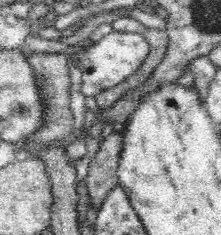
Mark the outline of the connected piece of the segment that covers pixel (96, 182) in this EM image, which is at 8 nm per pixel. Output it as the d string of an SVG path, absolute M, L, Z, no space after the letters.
M123 131L107 136L89 163L89 171L84 180L96 212L107 194L119 184L117 170L122 152L122 139Z

